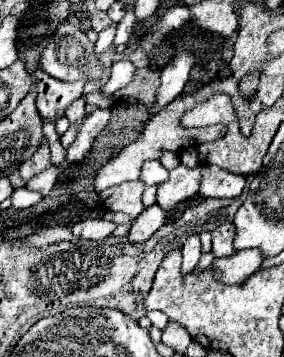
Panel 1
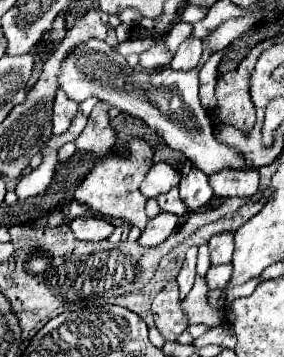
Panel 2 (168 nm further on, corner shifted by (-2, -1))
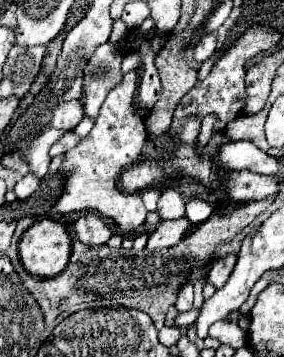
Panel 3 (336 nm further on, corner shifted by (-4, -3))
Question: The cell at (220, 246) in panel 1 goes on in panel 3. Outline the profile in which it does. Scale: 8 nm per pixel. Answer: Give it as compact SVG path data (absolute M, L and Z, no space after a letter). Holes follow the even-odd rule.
M226 255L226 257L216 259L212 269L208 271L208 283L212 283L216 289L220 289L228 281L230 273L234 271L234 265L236 265L236 257L234 255Z

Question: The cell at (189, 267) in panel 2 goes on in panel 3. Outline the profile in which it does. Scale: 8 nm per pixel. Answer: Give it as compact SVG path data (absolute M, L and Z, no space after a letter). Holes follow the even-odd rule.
M190 283L180 289L174 307L176 307L178 313L184 313L184 311L190 311L192 309L192 285Z

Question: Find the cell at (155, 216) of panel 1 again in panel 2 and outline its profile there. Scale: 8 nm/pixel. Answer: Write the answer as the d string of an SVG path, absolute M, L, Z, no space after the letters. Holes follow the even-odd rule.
M158 213L156 217L152 217L146 225L146 229L142 231L140 235L140 245L146 245L146 247L154 247L154 245L160 245L178 225L178 217L172 215L172 213Z

